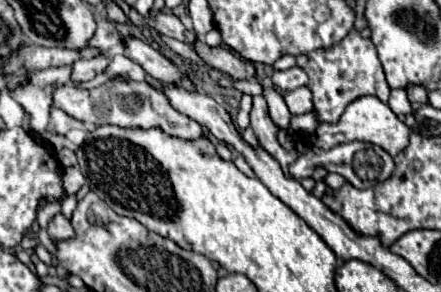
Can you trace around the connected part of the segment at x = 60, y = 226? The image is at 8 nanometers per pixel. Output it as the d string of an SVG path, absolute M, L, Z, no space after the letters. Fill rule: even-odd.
M57 215L49 227L47 227L47 233L53 241L67 241L67 239L73 239L75 237L75 231L71 227L71 223L63 217L63 215Z

